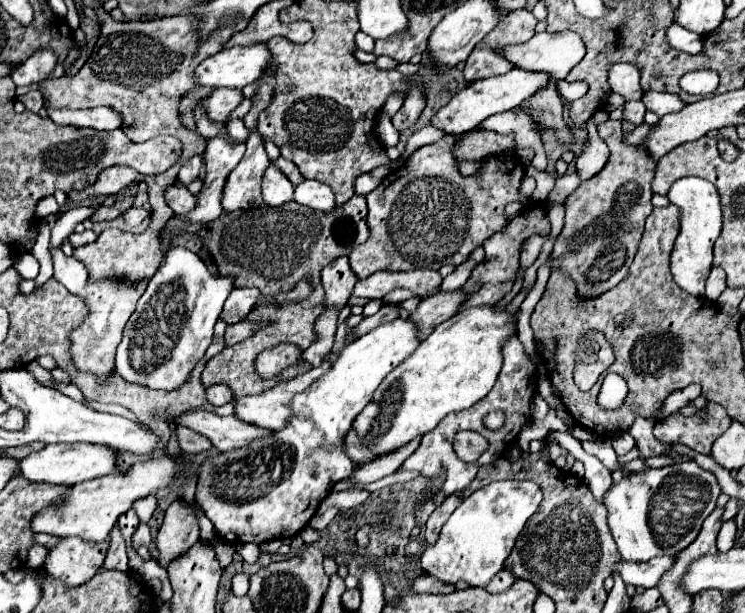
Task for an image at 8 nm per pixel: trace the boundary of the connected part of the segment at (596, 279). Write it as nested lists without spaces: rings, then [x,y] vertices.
[[[606,121],[598,125],[598,135],[610,149],[608,163],[594,177],[566,199],[564,227],[552,249],[550,269],[560,269],[570,275],[576,285],[578,299],[600,297],[614,289],[628,275],[628,267],[636,255],[644,221],[652,211],[652,179],[656,161],[642,145],[626,145],[622,141],[622,121]]]

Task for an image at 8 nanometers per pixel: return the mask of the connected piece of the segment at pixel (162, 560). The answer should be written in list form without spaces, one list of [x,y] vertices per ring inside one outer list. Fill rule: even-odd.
[[[180,499],[172,501],[156,537],[156,547],[160,551],[158,563],[166,567],[174,557],[190,549],[198,541],[198,535],[200,527],[196,509]]]

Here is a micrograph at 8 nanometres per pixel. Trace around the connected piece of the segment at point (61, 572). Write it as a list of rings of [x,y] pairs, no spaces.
[[[62,537],[60,543],[50,549],[50,553],[46,557],[46,563],[44,563],[44,569],[46,569],[46,573],[50,577],[60,579],[64,585],[78,587],[78,585],[90,581],[98,573],[98,569],[104,563],[106,549],[108,549],[108,539],[104,543],[94,545],[94,543],[86,543],[86,541],[78,539],[78,537]]]

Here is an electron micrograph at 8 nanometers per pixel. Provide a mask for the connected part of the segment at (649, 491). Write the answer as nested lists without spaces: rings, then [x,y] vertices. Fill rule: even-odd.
[[[682,461],[662,469],[646,469],[628,473],[620,483],[614,483],[606,493],[608,525],[626,561],[650,561],[658,555],[674,555],[690,545],[704,519],[716,507],[720,485],[710,471],[704,471],[696,461]]]

